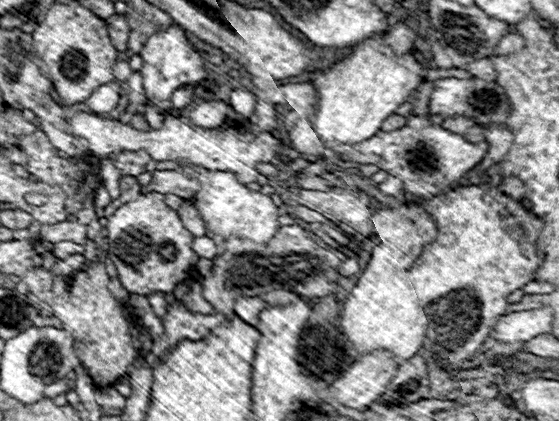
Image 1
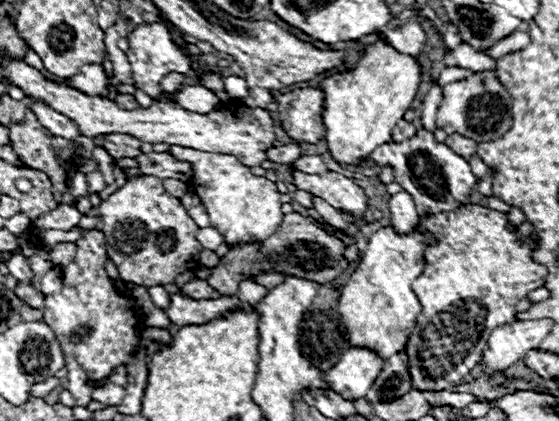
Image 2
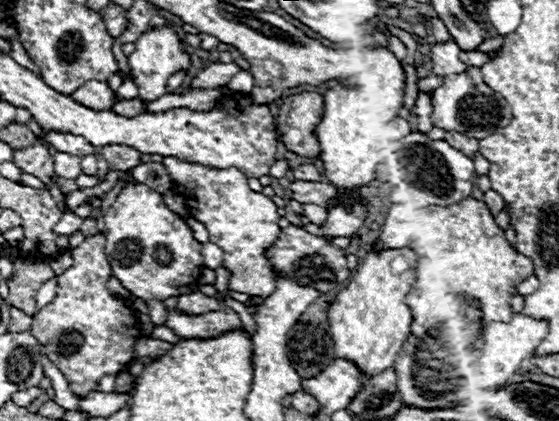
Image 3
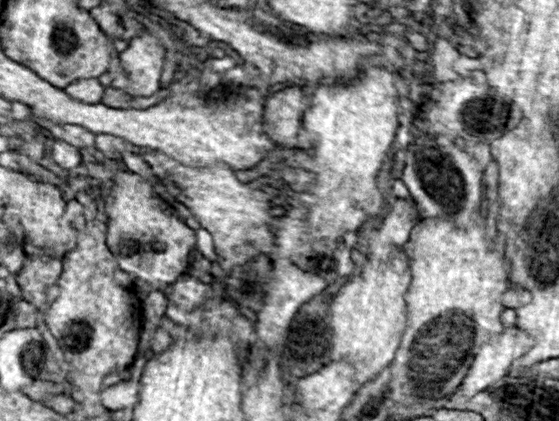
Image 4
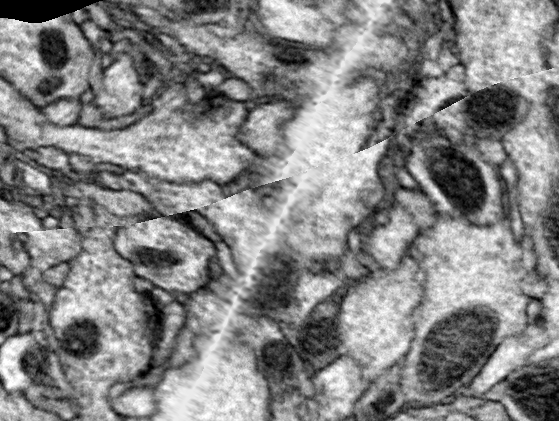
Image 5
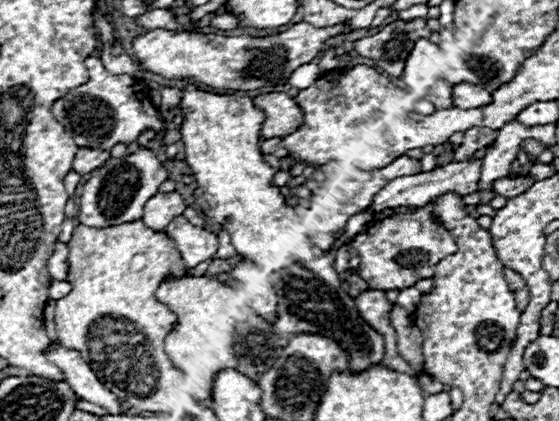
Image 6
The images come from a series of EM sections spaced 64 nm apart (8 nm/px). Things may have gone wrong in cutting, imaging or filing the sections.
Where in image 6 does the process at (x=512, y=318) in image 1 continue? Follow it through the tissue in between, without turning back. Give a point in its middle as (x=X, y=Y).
(x=78, y=376)

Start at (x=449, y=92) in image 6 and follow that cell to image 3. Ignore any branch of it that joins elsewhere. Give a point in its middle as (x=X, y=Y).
(x=128, y=108)

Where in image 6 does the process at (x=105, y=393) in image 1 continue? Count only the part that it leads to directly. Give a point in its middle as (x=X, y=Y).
(x=436, y=409)

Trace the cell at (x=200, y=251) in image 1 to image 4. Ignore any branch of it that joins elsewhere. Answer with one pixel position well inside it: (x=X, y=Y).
(x=205, y=245)

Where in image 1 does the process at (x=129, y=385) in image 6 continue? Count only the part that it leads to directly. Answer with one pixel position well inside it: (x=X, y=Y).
(x=483, y=248)

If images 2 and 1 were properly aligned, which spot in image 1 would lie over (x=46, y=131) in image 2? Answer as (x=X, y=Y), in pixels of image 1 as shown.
(x=57, y=151)

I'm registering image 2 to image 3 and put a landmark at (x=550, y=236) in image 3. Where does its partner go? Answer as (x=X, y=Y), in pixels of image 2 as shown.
(x=557, y=248)

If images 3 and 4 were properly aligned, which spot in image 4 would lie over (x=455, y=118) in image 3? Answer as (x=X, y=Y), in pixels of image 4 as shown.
(x=464, y=120)

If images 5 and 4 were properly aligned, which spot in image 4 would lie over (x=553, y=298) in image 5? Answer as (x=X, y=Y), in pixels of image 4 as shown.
(x=525, y=306)

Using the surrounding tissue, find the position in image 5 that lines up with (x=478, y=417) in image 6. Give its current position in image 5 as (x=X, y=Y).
(x=89, y=419)

